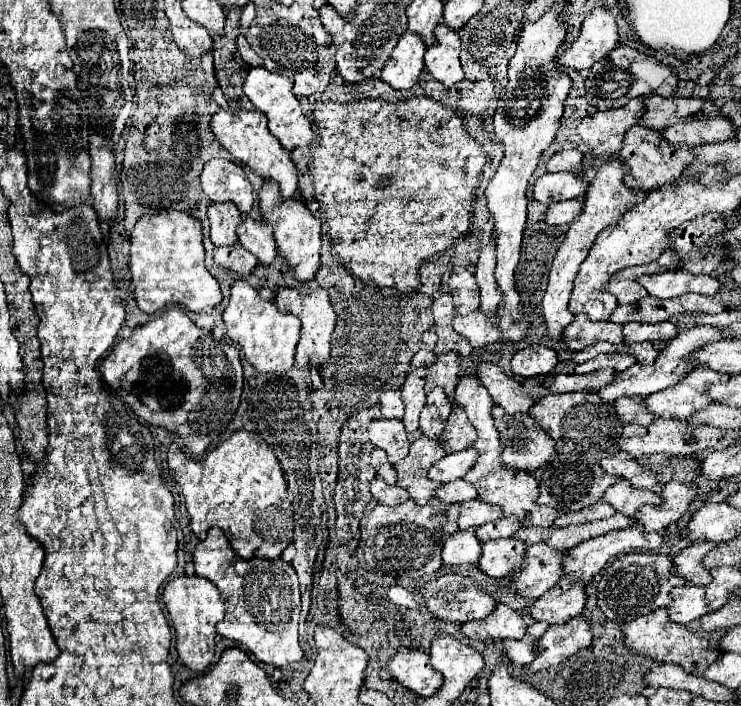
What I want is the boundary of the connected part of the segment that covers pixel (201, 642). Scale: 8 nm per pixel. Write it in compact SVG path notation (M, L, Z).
M197 574L177 576L171 582L167 582L167 586L163 588L161 600L175 628L175 648L179 658L187 668L195 672L205 672L215 656L215 634L217 634L215 624L223 620L223 612L225 612L217 586L211 580L201 578Z

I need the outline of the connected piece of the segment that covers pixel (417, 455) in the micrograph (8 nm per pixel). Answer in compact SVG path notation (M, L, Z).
M419 436L411 444L409 454L395 464L397 486L407 490L417 504L427 504L433 498L433 492L439 482L429 480L425 472L431 468L433 462L437 462L437 458L443 458L445 454L447 452L437 444L437 440Z

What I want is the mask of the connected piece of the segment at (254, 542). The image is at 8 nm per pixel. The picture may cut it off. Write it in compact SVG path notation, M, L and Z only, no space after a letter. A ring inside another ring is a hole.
M233 432L227 440L223 440L215 450L211 450L203 460L187 458L181 452L177 442L169 446L167 462L173 478L181 484L181 490L187 500L187 510L191 516L191 528L199 540L205 540L209 528L219 526L227 528L227 536L233 540L239 536L237 542L249 538L251 540L251 558L277 558L281 556L283 548L293 538L293 520L291 520L291 498L287 492L287 482L283 478L283 470L275 460L271 448L253 432Z

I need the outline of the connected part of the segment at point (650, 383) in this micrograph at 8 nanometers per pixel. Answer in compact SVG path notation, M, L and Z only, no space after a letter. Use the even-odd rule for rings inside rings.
M695 326L695 328L683 330L683 332L679 332L679 334L667 344L667 348L665 348L663 352L659 352L655 364L651 364L651 366L633 364L633 366L627 368L625 372L615 374L615 380L613 380L611 384L607 384L607 386L603 386L603 388L599 388L599 390L593 390L593 392L597 392L597 394L601 396L601 400L605 400L605 402L615 402L615 400L621 398L621 396L645 398L645 396L649 396L649 394L653 394L653 392L665 390L665 388L673 386L673 384L677 384L685 374L689 374L689 372L695 368L695 364L687 360L689 354L693 354L697 348L703 348L705 344L711 344L711 342L715 342L715 340L721 340L723 336L725 336L725 332L721 332L719 328L709 328L709 326Z

